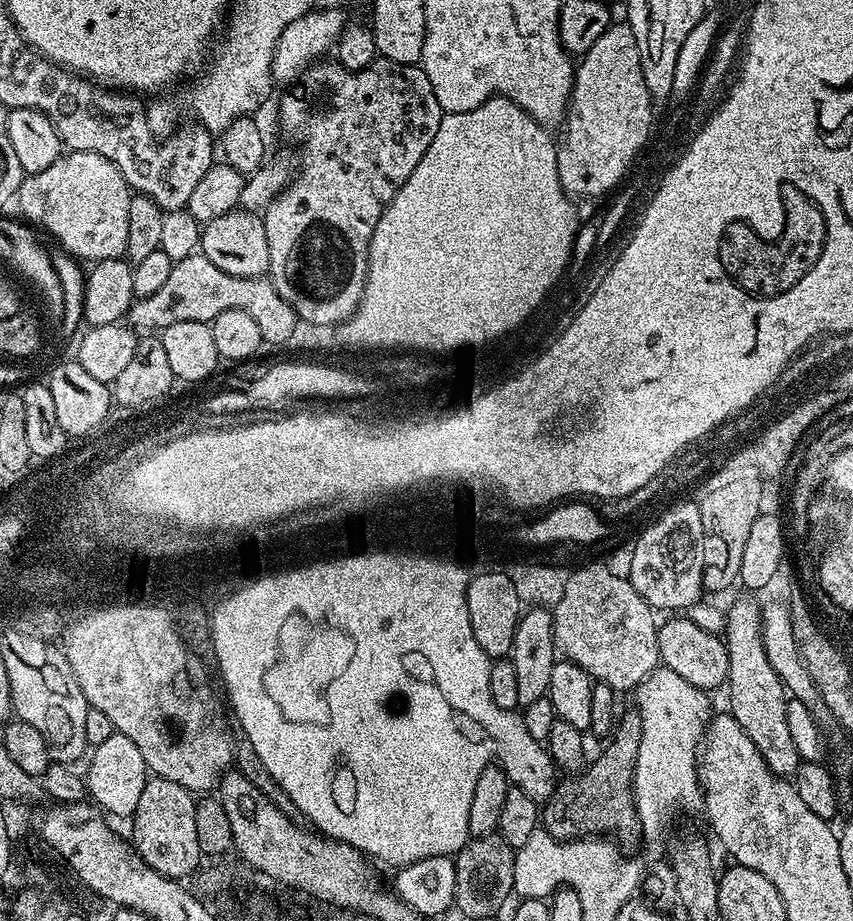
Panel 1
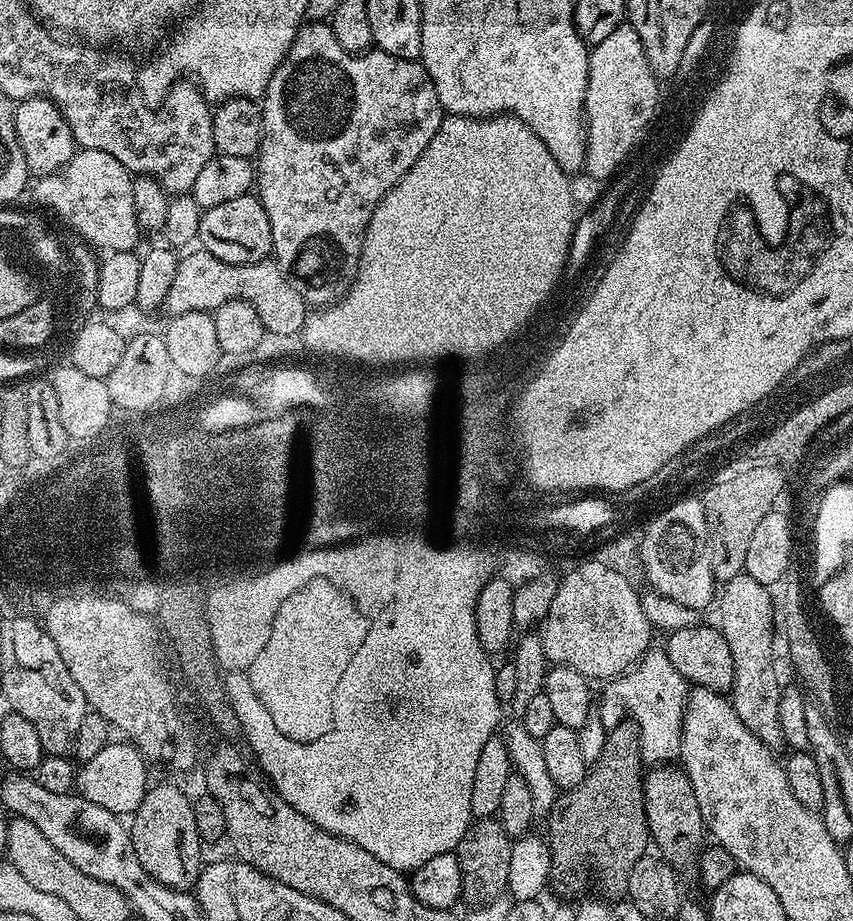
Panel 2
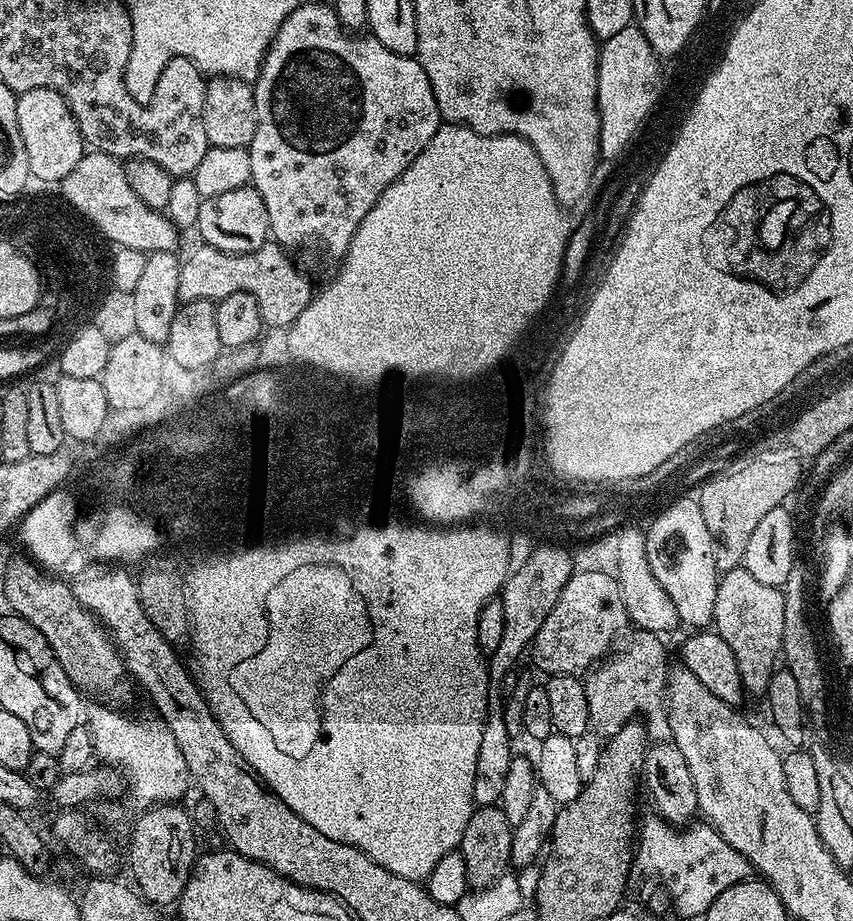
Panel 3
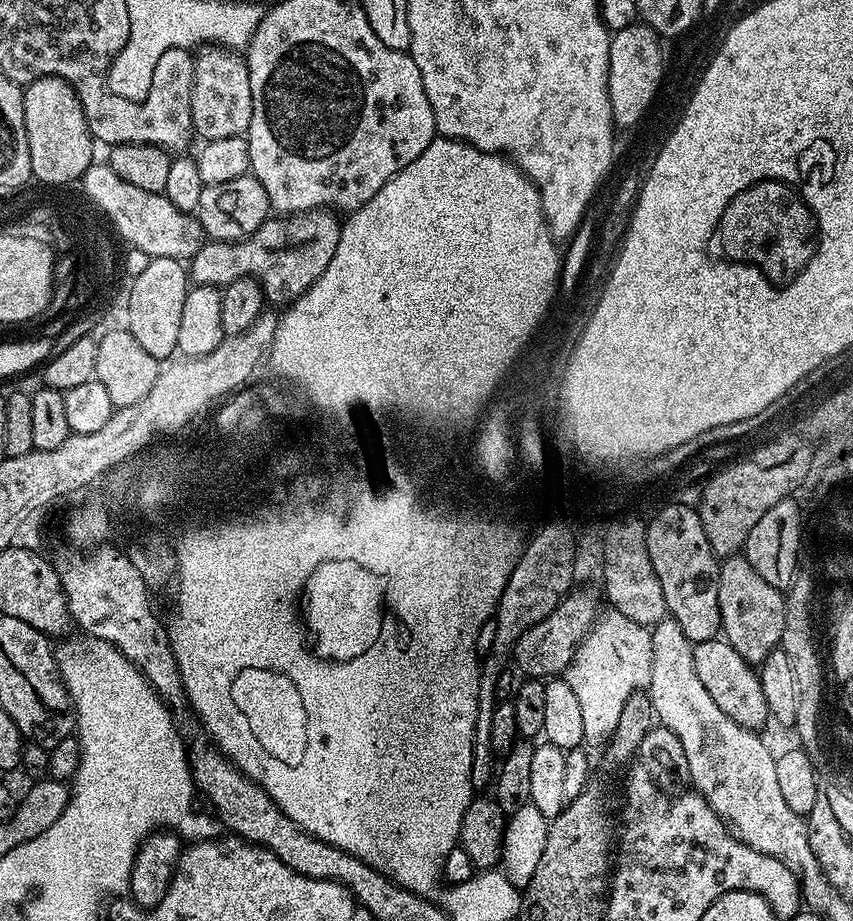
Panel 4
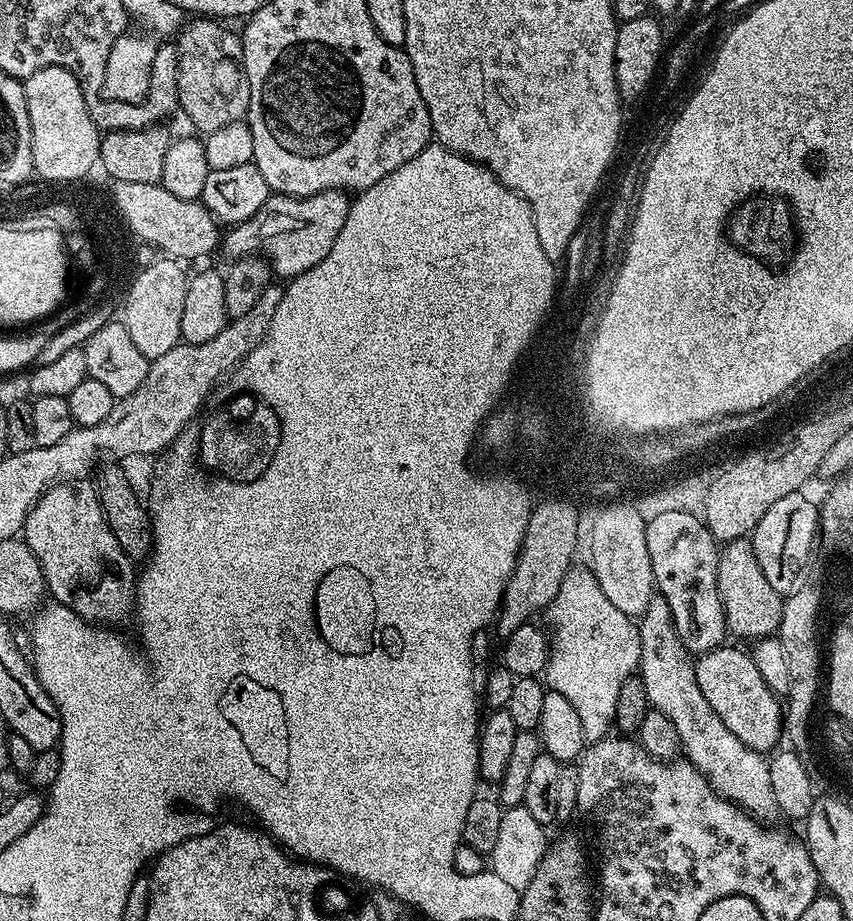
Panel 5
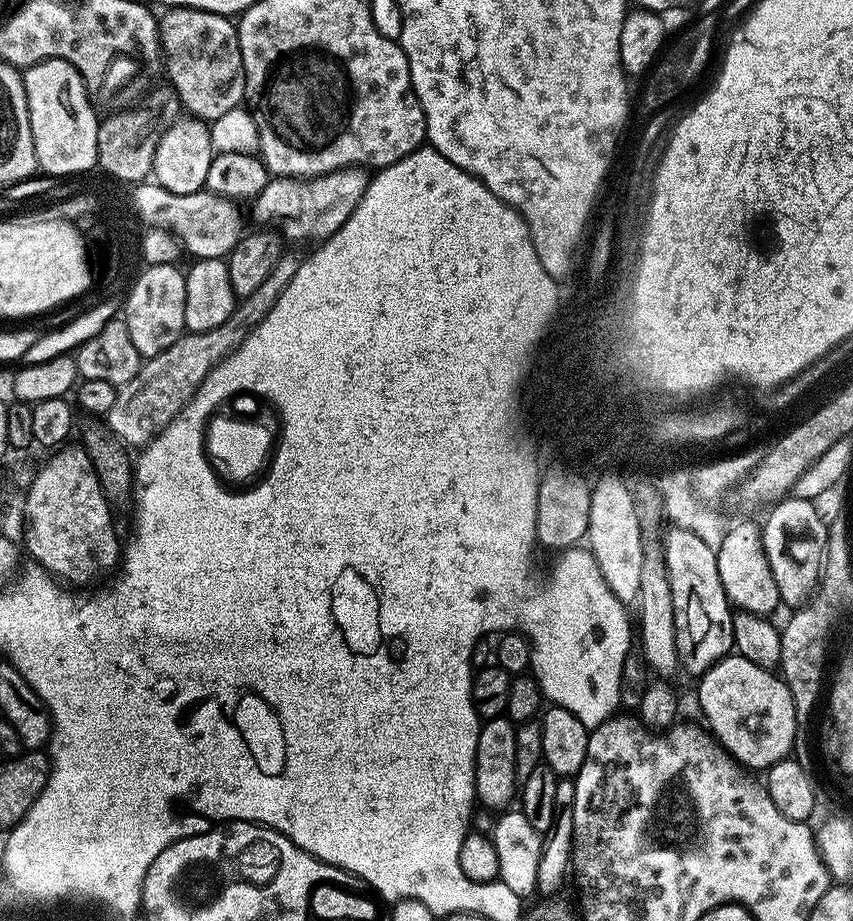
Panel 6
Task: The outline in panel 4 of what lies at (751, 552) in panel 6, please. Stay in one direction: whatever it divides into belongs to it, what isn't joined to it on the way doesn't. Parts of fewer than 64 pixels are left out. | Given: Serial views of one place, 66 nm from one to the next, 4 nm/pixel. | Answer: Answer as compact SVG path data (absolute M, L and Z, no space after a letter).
M743 554L725 556L719 561L718 606L723 639L727 640L746 663L759 666L779 645L786 619L786 596L770 586Z

